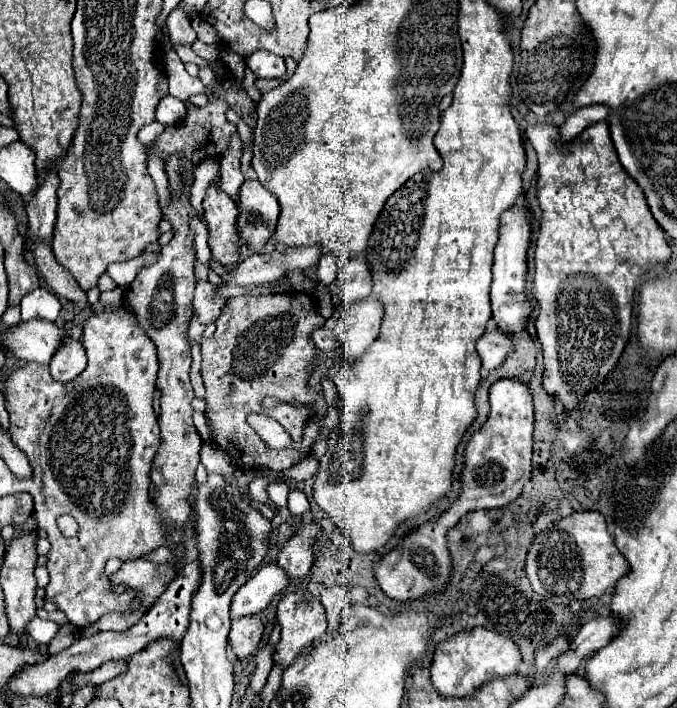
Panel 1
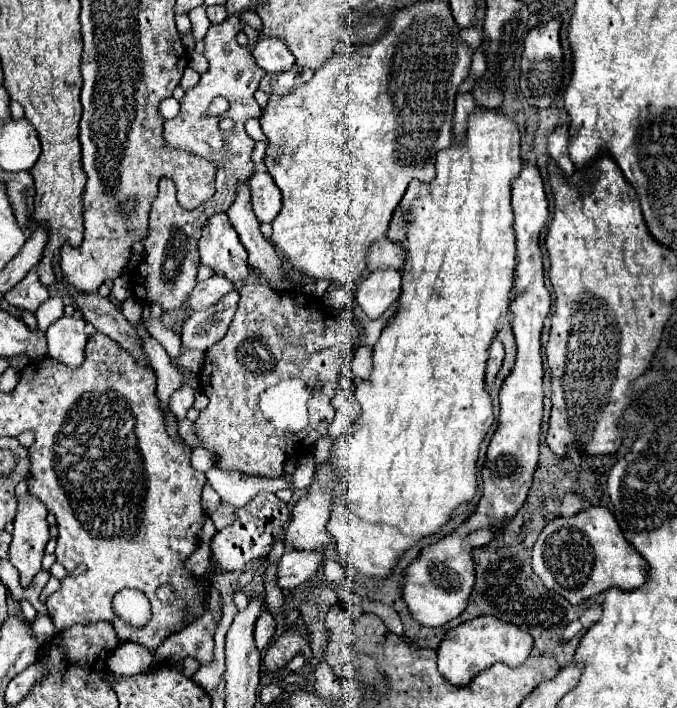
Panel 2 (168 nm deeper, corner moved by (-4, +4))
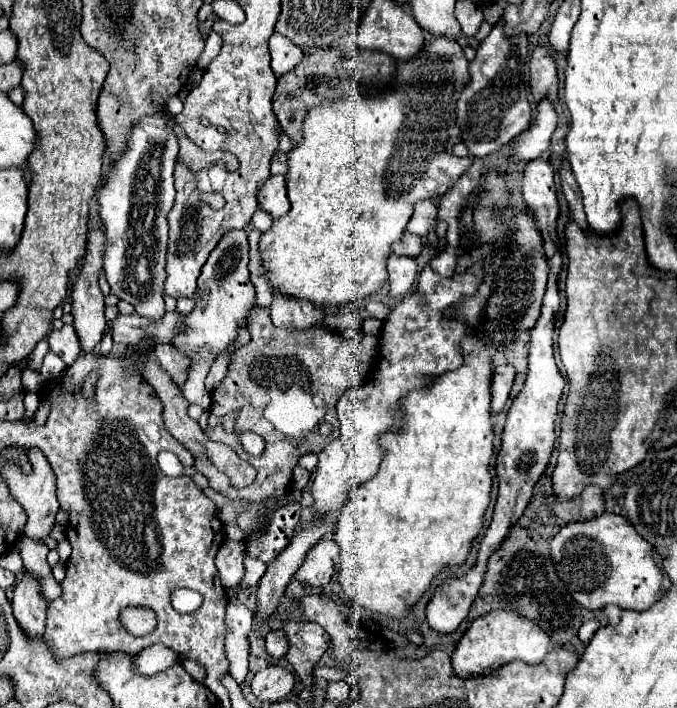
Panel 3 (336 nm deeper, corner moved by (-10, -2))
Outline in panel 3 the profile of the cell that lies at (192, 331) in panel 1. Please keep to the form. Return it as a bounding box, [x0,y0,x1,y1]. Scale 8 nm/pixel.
[154,344,190,386]

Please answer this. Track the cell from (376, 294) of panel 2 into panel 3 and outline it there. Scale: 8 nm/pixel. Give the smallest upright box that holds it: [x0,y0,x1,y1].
[386,254,418,298]

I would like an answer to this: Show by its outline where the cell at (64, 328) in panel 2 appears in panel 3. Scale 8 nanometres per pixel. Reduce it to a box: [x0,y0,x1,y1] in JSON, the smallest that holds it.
[48,326,80,366]

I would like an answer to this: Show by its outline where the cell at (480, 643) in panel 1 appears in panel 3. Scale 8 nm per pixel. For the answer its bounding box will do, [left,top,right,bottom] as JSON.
[452,610,548,678]

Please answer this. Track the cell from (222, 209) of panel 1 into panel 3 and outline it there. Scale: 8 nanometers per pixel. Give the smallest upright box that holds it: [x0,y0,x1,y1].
[172,230,256,366]

